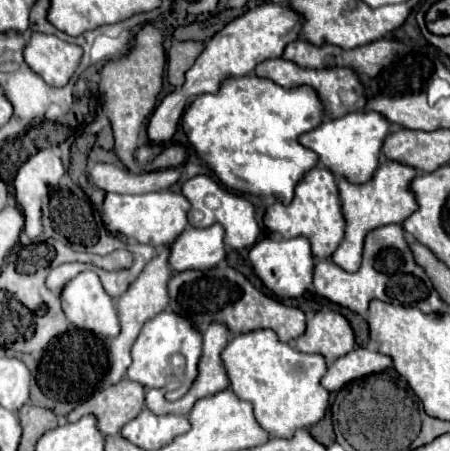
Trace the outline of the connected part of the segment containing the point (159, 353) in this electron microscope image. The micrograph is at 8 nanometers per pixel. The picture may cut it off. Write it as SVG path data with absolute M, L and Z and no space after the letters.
M165 310L145 322L131 348L131 358L133 362L127 370L129 380L139 382L145 388L165 388L165 396L169 400L177 400L189 392L193 380L197 378L197 360L201 360L201 332L189 318Z

